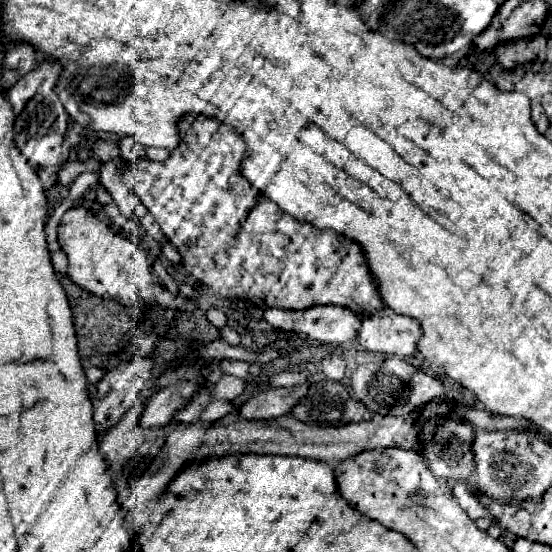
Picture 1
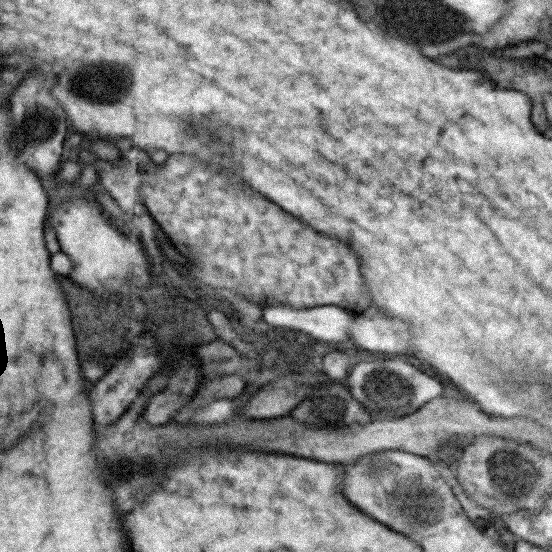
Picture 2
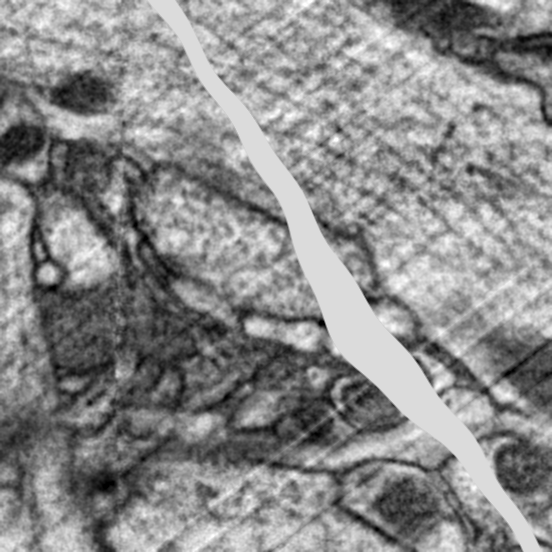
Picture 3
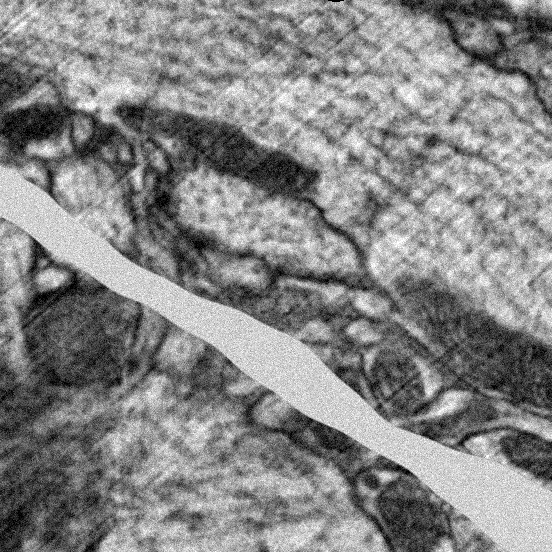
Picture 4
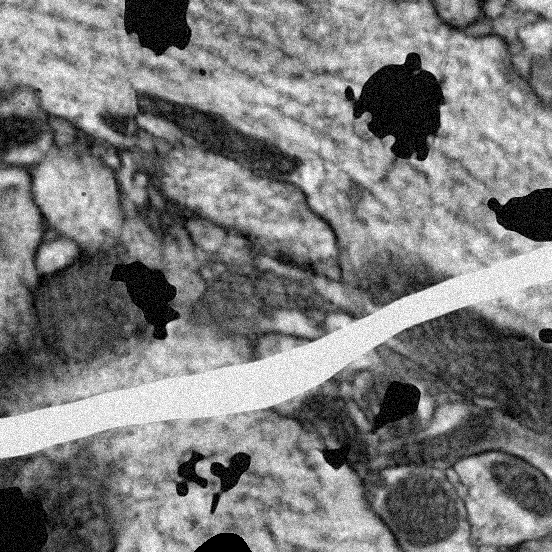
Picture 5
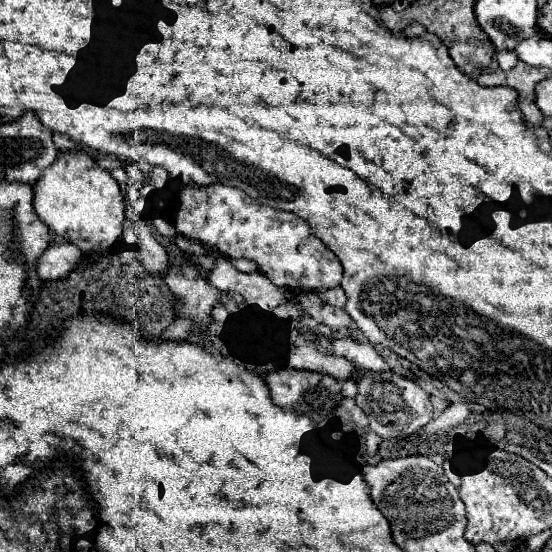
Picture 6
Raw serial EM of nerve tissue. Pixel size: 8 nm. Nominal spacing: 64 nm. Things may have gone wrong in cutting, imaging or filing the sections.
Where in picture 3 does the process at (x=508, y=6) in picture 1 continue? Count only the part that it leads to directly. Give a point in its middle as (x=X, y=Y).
(x=546, y=12)

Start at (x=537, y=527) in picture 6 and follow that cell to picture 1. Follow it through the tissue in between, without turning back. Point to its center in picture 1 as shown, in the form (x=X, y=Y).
(x=510, y=466)

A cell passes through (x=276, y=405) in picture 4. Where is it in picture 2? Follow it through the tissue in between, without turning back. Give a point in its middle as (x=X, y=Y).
(x=278, y=399)

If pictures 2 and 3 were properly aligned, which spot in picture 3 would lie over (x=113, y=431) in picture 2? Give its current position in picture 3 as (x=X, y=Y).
(x=96, y=443)

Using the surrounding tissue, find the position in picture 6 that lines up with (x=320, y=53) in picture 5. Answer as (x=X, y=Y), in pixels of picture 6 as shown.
(x=325, y=76)

